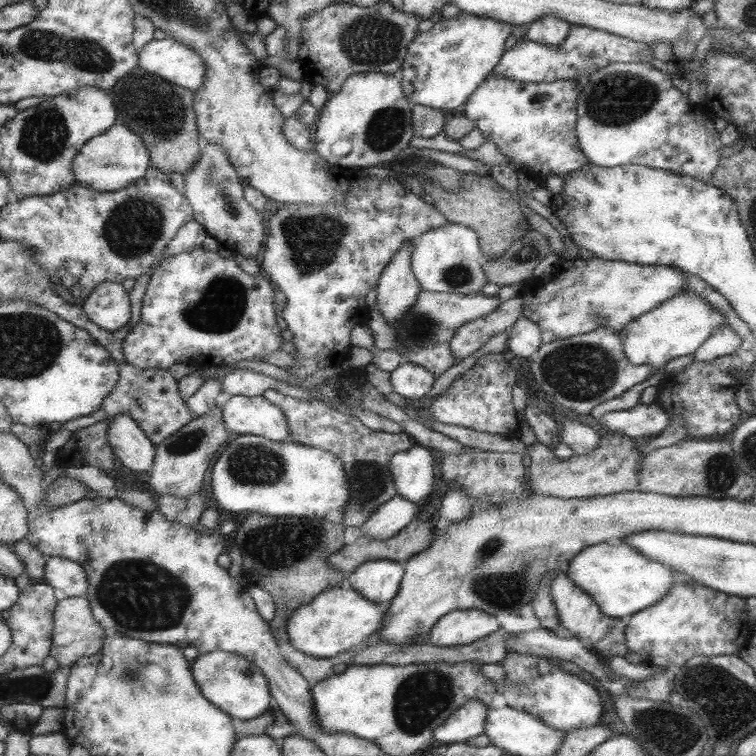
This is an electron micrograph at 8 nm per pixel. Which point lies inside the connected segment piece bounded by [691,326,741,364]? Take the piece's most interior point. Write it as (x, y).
(723, 341)

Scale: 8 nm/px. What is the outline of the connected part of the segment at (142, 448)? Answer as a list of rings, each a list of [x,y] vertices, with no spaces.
[[[115,414],[107,420],[107,444],[111,446],[115,458],[133,474],[147,472],[153,466],[155,444],[145,436],[137,422],[131,420],[129,414]]]

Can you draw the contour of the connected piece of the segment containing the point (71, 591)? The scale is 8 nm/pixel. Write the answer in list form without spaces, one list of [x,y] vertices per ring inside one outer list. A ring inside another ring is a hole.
[[[47,558],[43,584],[51,586],[57,600],[87,598],[87,576],[77,562],[65,558]]]

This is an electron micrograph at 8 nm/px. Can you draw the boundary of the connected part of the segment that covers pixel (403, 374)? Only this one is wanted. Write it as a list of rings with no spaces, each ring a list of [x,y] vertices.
[[[401,362],[395,370],[389,372],[389,382],[393,392],[407,398],[409,402],[415,402],[431,390],[435,376],[413,362]]]

